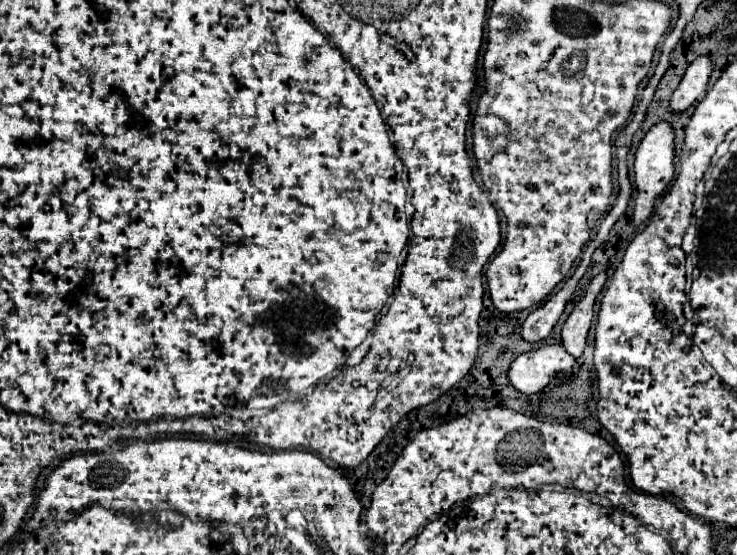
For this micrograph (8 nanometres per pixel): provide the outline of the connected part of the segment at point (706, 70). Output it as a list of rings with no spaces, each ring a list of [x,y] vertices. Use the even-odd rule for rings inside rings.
[[[706,56],[696,58],[690,68],[686,70],[680,86],[674,90],[672,98],[670,98],[670,112],[672,114],[680,114],[686,108],[690,108],[698,98],[702,98],[702,94],[706,92],[708,86],[708,78],[712,72],[712,60]]]

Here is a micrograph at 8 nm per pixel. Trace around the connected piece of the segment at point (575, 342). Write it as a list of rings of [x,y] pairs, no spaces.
[[[606,272],[598,274],[590,282],[586,294],[576,304],[576,308],[572,310],[572,314],[568,316],[568,320],[562,326],[562,346],[574,358],[580,358],[582,356],[582,350],[586,346],[588,328],[590,328],[590,322],[594,318],[594,302],[596,302],[596,296],[600,294],[604,282],[606,282]]]

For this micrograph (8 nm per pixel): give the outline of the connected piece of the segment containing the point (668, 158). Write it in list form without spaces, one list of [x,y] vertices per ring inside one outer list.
[[[660,122],[648,130],[648,134],[642,138],[636,150],[636,158],[634,158],[636,202],[632,212],[634,224],[642,224],[652,214],[654,200],[664,192],[664,188],[672,182],[672,178],[674,178],[674,130],[666,122]]]

